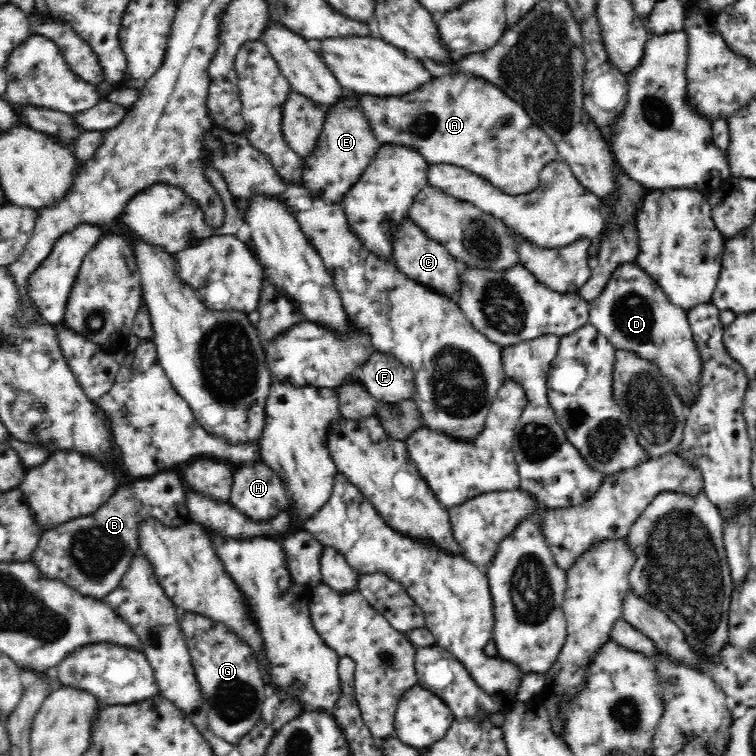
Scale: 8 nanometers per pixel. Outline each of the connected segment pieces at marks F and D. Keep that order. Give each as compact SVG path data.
M372 352L368 361L358 369L357 380L380 403L397 403L412 399L415 378L396 356Z
M635 261L618 264L604 290L590 306L589 323L610 341L610 345L618 350L632 350L640 358L654 361L662 376L690 406L694 396L699 394L702 360L690 331L688 310L672 304L662 287Z

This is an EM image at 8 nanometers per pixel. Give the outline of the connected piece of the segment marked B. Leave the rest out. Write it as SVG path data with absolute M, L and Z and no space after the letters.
M174 472L156 473L148 480L121 486L94 514L42 532L30 562L40 569L42 577L60 580L82 596L104 600L109 592L120 586L130 562L140 555L138 522L148 516L174 528L194 522L187 507L187 492L186 483Z

